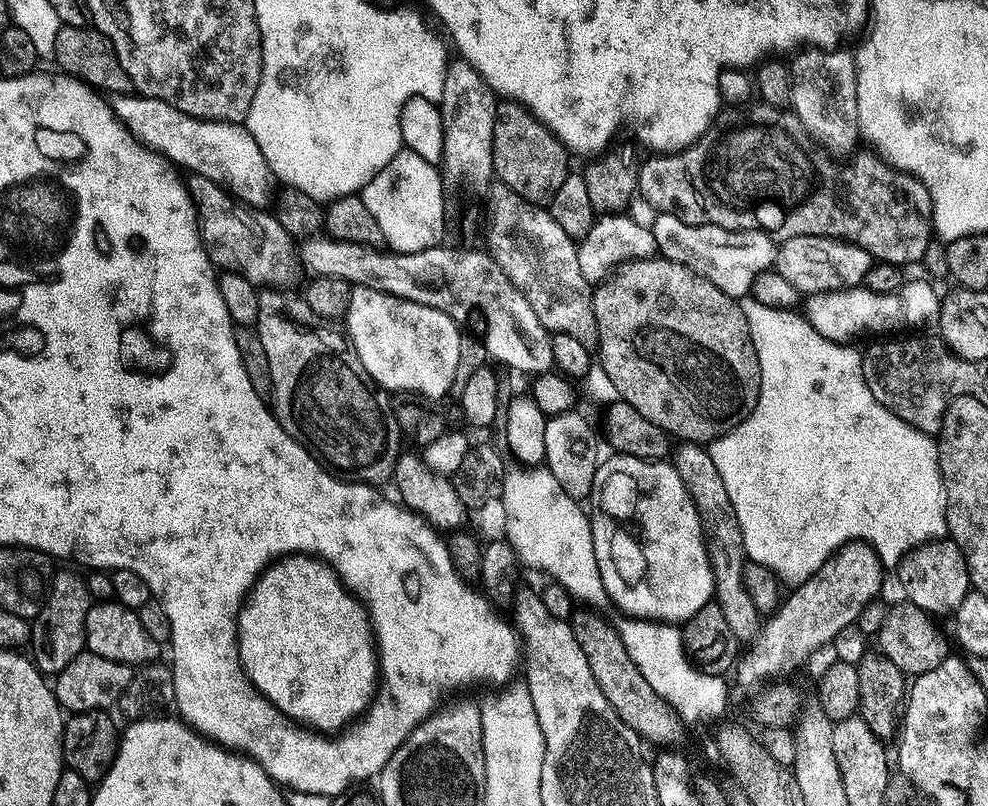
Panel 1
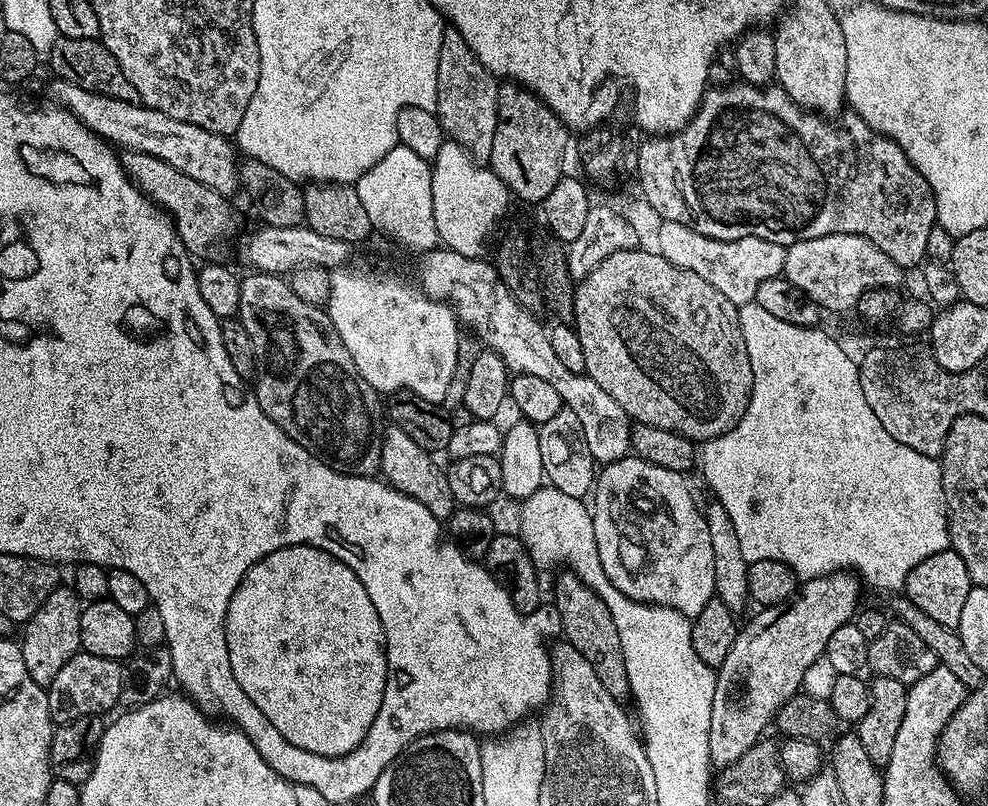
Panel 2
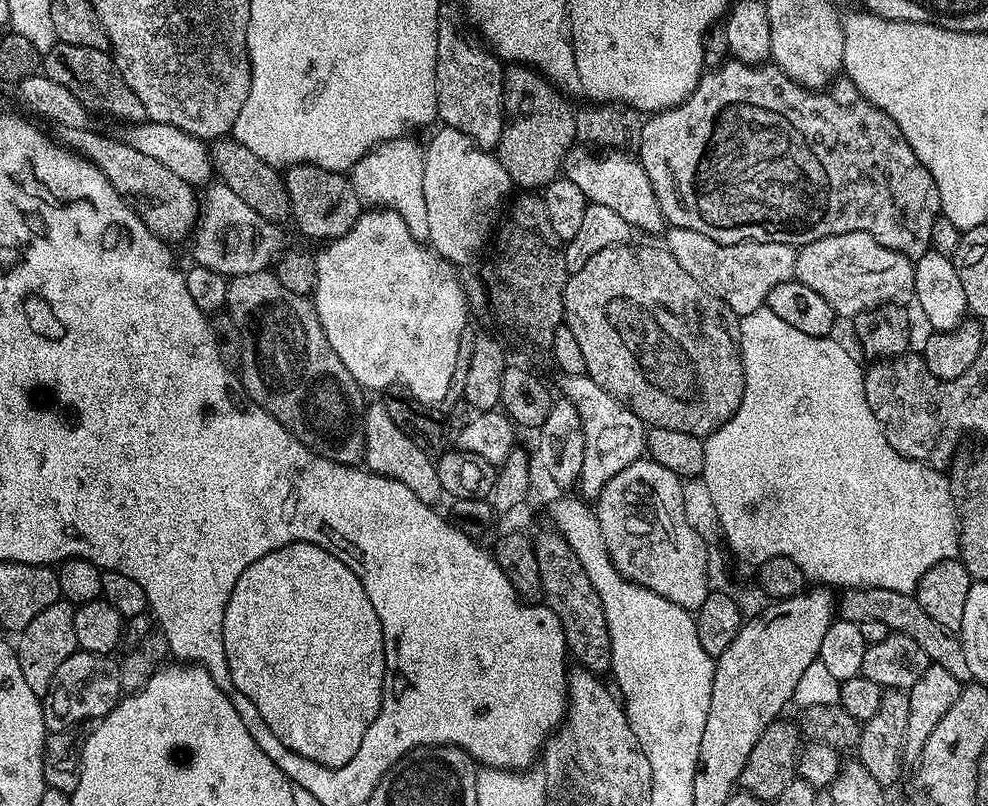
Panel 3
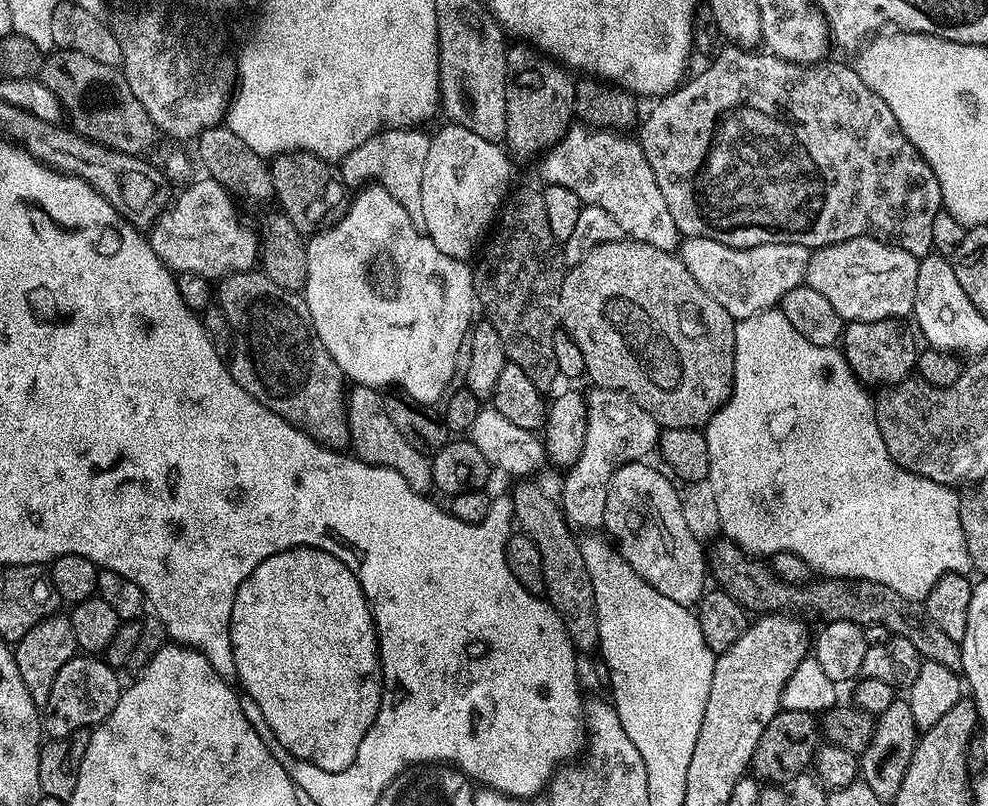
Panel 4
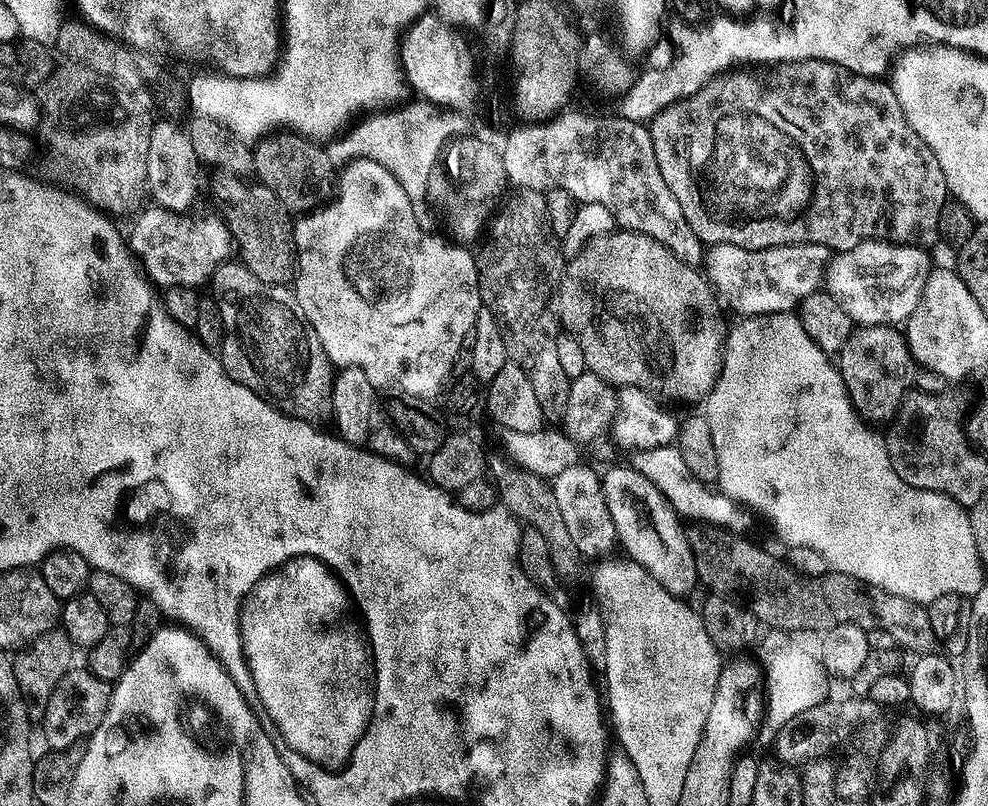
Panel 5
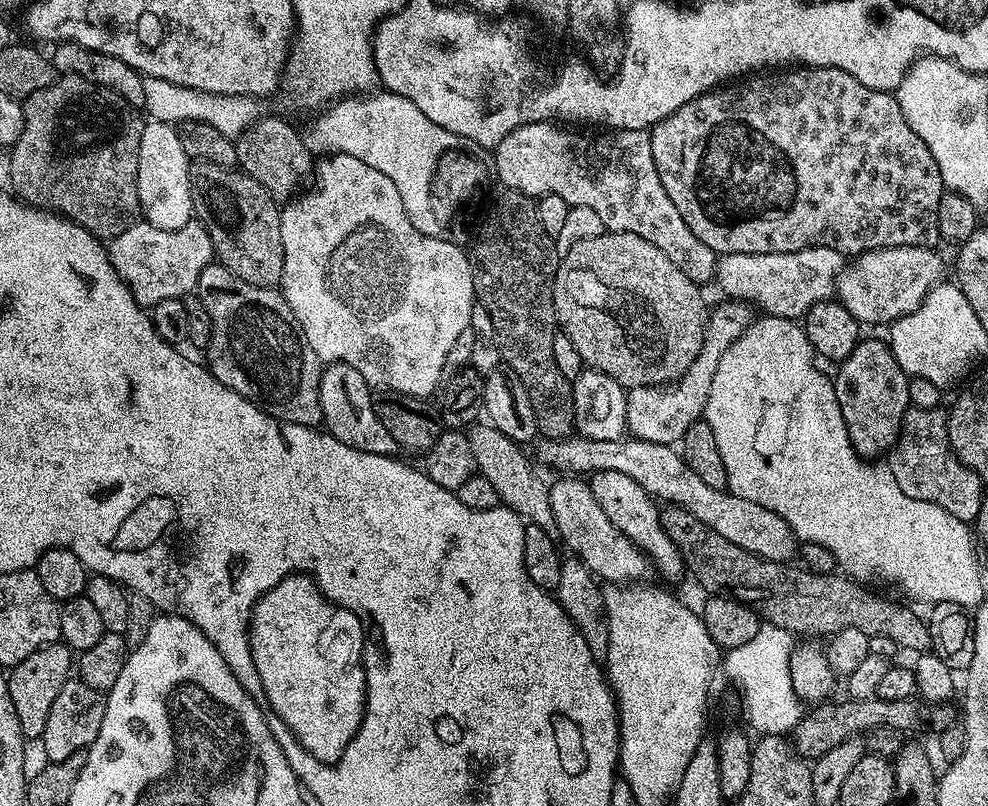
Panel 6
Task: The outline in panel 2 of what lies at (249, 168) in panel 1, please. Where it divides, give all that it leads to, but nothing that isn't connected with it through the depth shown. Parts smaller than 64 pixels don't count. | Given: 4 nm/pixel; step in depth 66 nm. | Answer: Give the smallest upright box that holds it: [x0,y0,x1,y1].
[48,78,238,197]

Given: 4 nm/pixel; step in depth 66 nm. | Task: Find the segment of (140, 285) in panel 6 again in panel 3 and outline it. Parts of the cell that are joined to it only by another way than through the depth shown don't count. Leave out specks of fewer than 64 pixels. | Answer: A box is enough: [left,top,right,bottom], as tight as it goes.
[190,183,285,278]

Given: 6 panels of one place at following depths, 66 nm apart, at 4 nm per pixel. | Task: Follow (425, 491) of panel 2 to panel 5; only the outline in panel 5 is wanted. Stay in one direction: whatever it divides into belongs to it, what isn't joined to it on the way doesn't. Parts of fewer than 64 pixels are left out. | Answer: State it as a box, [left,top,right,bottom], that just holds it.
[332,368,414,465]

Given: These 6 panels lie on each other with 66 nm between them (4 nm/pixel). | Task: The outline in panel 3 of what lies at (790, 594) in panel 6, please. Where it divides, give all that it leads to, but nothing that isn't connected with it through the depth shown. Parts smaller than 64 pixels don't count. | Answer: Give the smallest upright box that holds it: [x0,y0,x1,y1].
[838,586,972,682]

